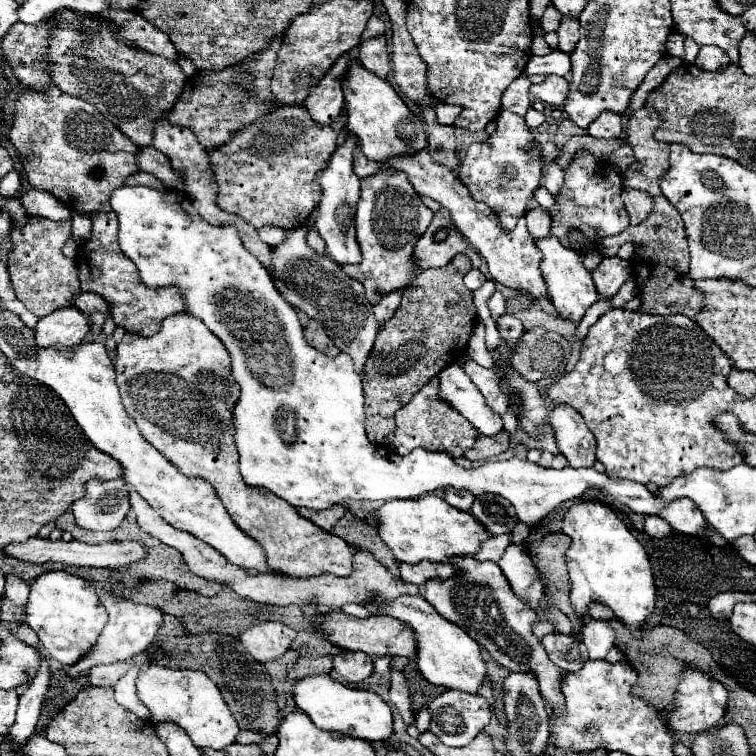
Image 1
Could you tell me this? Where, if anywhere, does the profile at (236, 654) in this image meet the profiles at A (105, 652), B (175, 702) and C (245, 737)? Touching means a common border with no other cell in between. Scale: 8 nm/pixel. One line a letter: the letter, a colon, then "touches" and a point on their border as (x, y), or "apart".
A: touches (156, 632)
B: touches (208, 678)
C: touches (253, 731)

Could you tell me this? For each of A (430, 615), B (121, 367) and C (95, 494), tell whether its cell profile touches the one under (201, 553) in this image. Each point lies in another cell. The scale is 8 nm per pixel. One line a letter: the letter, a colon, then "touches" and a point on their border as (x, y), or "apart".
A: touches (398, 597)
B: touches (322, 573)
C: touches (130, 501)

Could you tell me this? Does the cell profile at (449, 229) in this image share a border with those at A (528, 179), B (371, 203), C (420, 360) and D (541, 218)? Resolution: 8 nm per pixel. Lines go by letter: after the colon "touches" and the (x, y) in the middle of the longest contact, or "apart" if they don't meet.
A: apart
B: touches (416, 243)
C: touches (444, 265)
D: apart

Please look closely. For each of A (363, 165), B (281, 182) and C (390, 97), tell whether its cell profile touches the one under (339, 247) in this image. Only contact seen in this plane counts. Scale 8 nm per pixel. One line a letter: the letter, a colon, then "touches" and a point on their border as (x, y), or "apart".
A: touches (353, 164)
B: touches (317, 176)
C: touches (356, 138)

